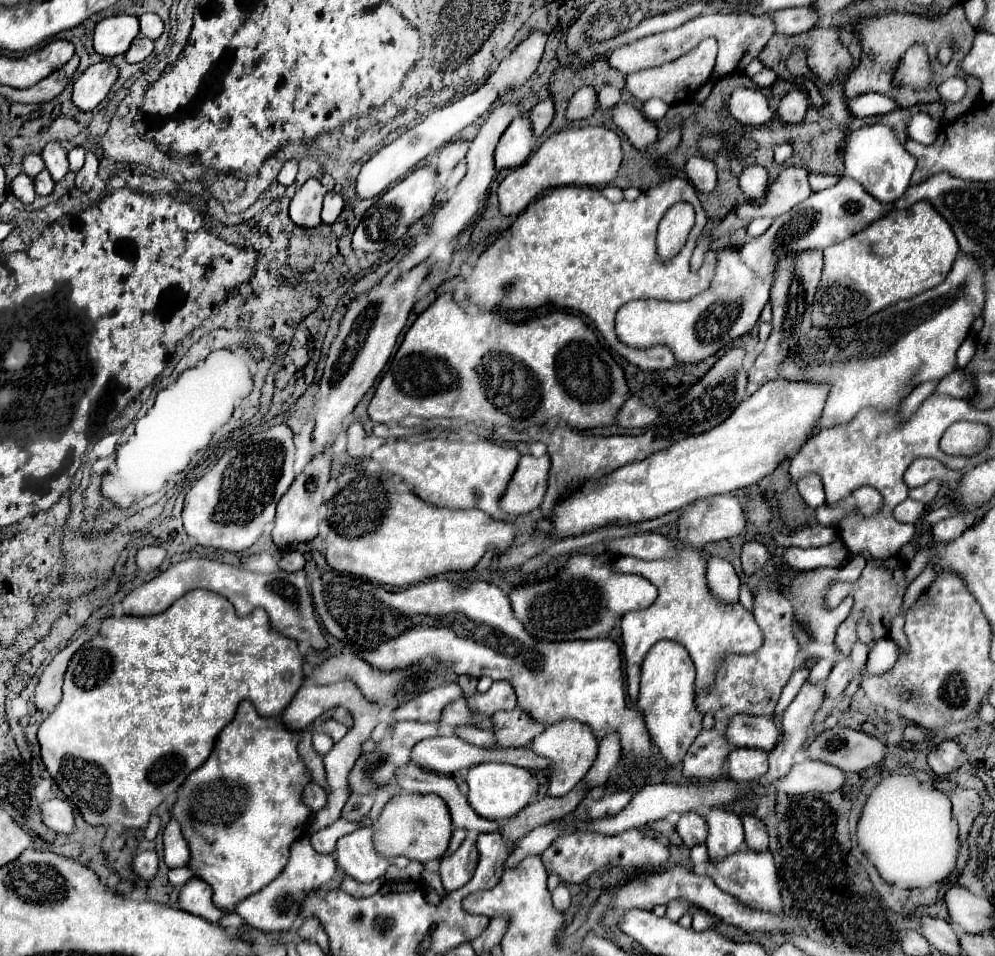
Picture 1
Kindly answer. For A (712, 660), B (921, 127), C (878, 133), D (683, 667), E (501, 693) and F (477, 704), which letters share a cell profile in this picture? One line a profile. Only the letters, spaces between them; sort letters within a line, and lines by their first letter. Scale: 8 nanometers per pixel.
A
B
C
D
E F

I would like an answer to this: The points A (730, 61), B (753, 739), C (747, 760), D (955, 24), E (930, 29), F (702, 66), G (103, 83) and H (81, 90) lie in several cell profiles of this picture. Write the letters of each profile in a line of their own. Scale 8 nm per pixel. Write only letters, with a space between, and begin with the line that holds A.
A
B
C
D E
F
G H

